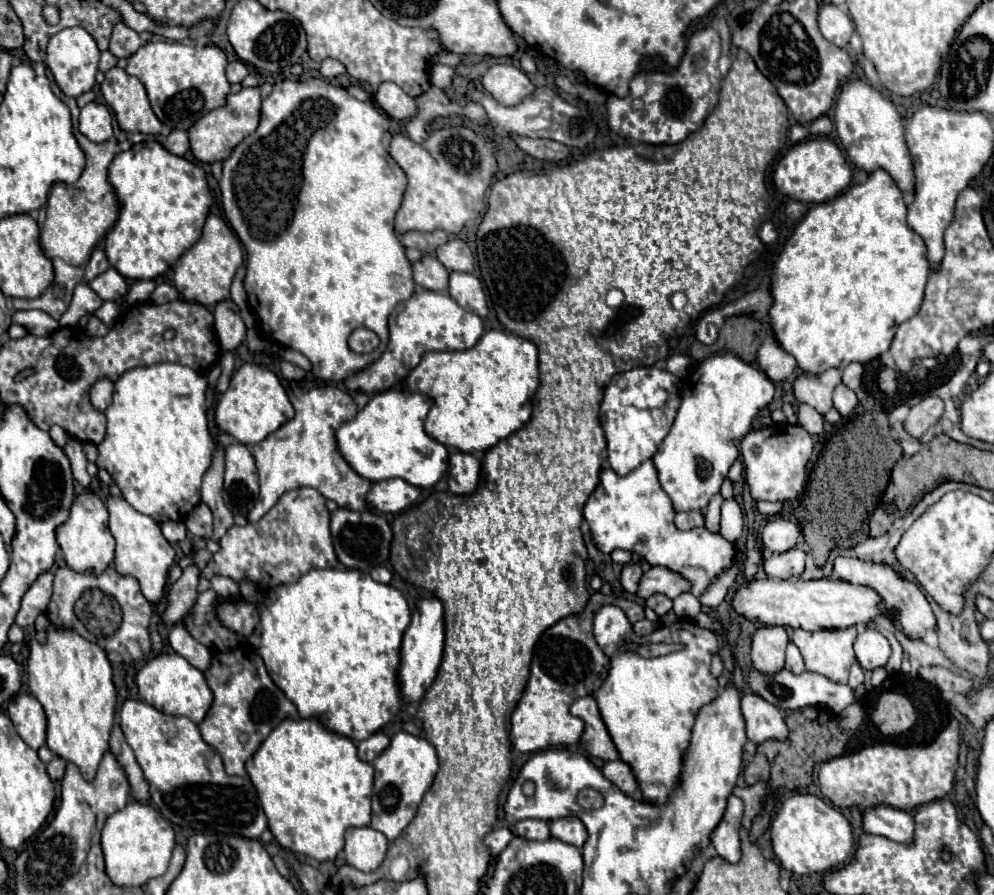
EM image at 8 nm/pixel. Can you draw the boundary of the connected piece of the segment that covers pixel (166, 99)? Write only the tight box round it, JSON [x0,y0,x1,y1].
[125,42,231,130]

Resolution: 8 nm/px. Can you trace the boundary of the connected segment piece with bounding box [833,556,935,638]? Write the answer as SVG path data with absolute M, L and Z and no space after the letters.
M837 556L835 560L835 570L833 570L841 580L853 582L853 584L861 584L861 586L869 586L873 590L877 590L885 602L887 610L897 610L899 614L893 618L895 624L899 624L903 628L903 632L911 638L921 638L925 630L935 626L935 616L931 612L929 602L925 600L923 592L909 580L901 578L893 566L889 564L877 564L877 562L865 562L859 558L847 558L847 556Z

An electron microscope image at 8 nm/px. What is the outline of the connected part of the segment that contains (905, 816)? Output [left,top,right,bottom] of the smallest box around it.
[863,806,915,844]

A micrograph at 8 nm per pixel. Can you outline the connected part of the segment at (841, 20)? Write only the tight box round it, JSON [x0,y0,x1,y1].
[817,4,853,48]

